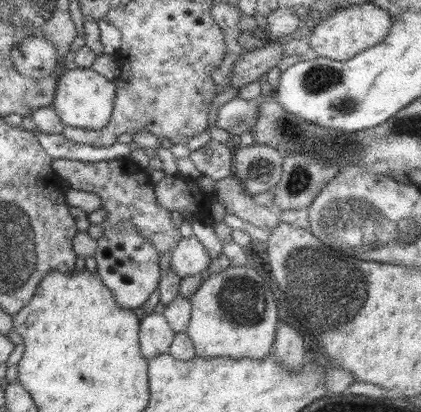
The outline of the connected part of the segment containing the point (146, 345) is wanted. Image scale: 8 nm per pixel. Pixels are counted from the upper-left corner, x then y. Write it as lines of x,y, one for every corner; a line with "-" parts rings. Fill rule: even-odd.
163,313
146,314
140,323
139,344
142,353
150,360
157,355
168,354
175,331

